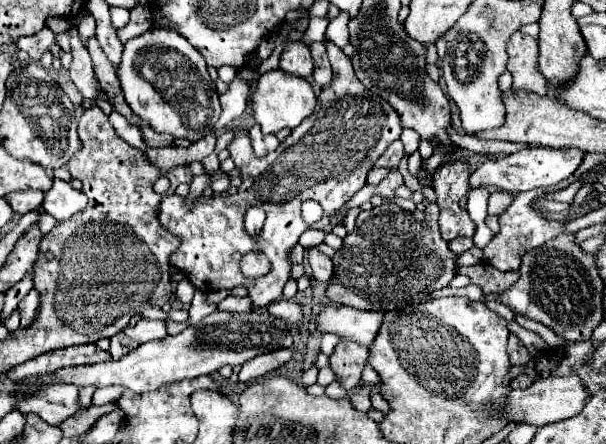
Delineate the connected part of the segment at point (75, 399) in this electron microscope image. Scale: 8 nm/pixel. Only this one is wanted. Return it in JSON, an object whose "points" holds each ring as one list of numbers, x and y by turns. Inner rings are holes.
{"points":[[59,384,59,386,47,386,37,394,33,394,29,400,19,402,17,410,21,410,23,414,35,412,47,424,59,426,63,420,83,410,83,406,79,404,79,390,73,384]]}

